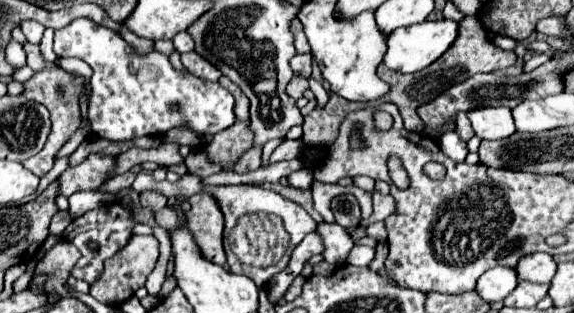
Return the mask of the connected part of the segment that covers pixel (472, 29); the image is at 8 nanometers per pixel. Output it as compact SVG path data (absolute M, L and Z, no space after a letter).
M463 17L459 21L459 35L453 41L453 45L447 49L447 53L443 53L443 57L439 57L433 65L429 65L423 71L417 71L413 75L405 75L405 73L397 73L387 69L385 65L377 67L377 75L379 79L383 79L385 83L389 83L389 93L385 97L379 99L379 103L395 103L401 111L401 117L405 121L405 129L407 131L421 131L423 123L417 117L415 109L419 105L425 105L429 101L433 101L437 95L441 95L445 89L449 89L451 85L465 81L469 77L473 77L475 73L491 73L491 71L501 71L511 67L517 61L517 55L513 51L503 51L499 49L491 37L487 35L485 27L481 25L481 21L477 17Z

